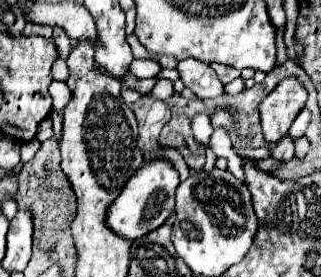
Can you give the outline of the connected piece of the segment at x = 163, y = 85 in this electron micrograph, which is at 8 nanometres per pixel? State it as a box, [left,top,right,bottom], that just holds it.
[151,78,174,100]

